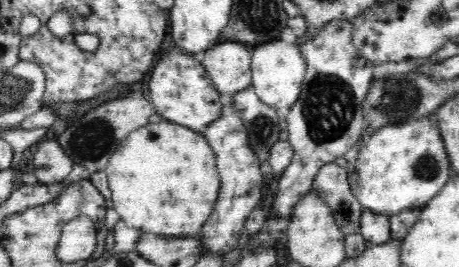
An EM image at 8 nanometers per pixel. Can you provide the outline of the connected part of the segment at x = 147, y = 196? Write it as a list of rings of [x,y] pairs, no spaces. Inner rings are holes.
[[[165,118],[159,123],[149,122],[129,133],[113,153],[106,174],[114,210],[128,227],[140,230],[141,234],[153,233],[171,237],[198,235],[215,207],[221,187],[216,156],[207,138]]]

